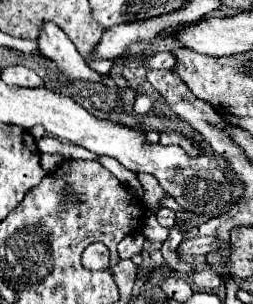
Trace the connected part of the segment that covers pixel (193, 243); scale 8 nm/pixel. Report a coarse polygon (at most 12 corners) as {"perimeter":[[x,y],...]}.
{"perimeter":[[195,237],[179,245],[179,255],[207,255],[221,241]]}

